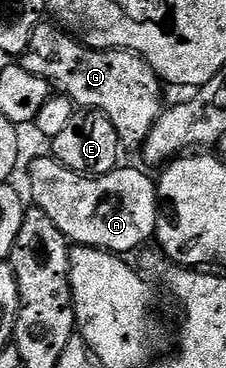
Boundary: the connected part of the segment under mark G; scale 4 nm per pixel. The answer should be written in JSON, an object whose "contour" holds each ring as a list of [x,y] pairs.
{"contour":[[[41,24],[34,28],[30,44],[22,55],[26,72],[45,78],[63,97],[71,98],[77,107],[105,114],[114,124],[116,134],[125,147],[143,147],[154,124],[166,109],[165,87],[159,76],[133,51],[94,50],[59,25],[51,25]]]}

